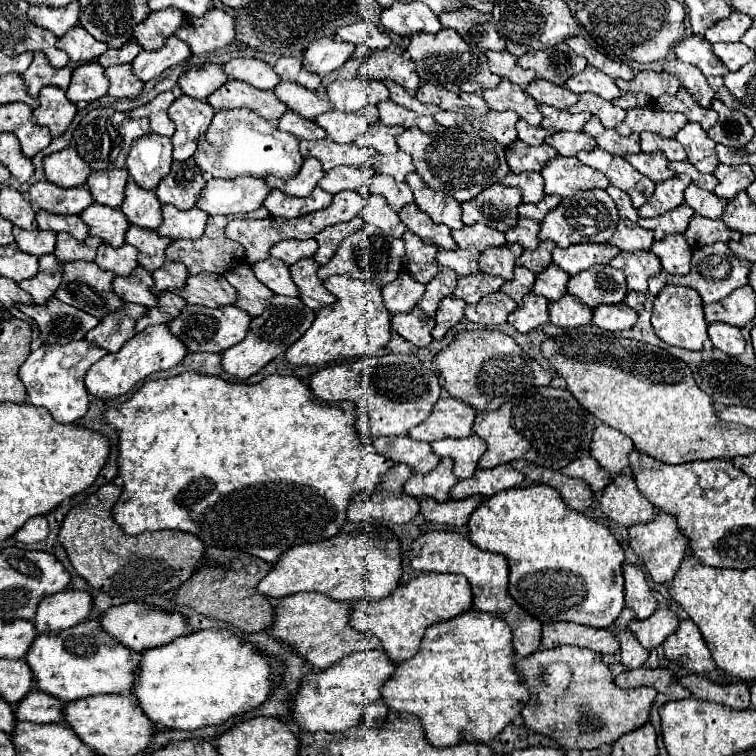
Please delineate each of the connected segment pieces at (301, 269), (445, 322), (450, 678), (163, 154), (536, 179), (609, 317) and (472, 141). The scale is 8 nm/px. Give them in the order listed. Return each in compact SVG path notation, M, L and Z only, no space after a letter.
M301 259L291 265L291 277L299 287L299 297L313 311L319 311L335 301L335 297L323 287L323 281L317 277L317 269L319 263L315 259Z
M445 297L441 301L441 307L435 315L435 329L433 329L433 339L441 341L445 337L445 333L455 325L459 323L459 319L463 317L463 311L465 311L465 301L457 299L457 297Z
M467 611L447 621L437 621L427 627L419 651L395 665L391 679L383 685L383 701L389 711L407 711L421 719L425 739L433 747L455 747L457 743L489 743L497 733L503 731L511 719L519 715L529 699L529 691L521 685L519 675L513 667L513 645L511 627L491 615L479 611Z
M149 133L133 141L127 155L127 171L143 189L155 189L171 169L171 139Z
M509 173L503 181L503 185L507 187L517 187L523 193L523 201L525 203L537 203L545 197L543 193L543 177L539 173Z
M625 303L619 305L599 305L593 309L593 323L603 331L625 331L637 321L637 313Z
M449 127L439 133L423 133L421 129L405 129L397 135L397 145L401 151L413 157L413 165L417 175L433 189L455 197L459 203L473 199L485 187L499 183L507 173L505 147L499 145L489 133L481 129L465 127Z

